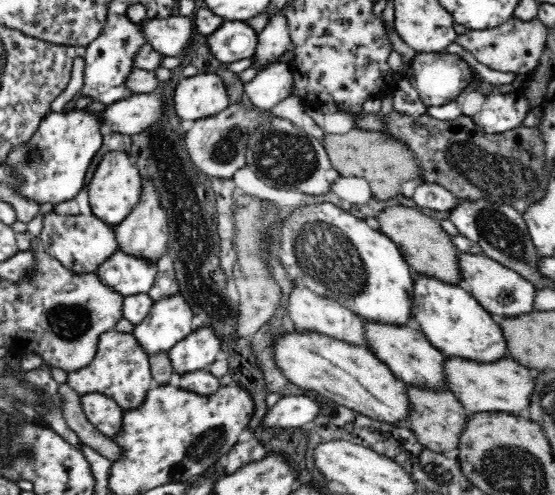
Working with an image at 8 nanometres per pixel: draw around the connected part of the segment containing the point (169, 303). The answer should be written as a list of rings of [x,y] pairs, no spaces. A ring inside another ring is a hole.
[[[180,292],[166,299],[156,300],[144,321],[135,325],[133,335],[152,355],[170,348],[193,333],[194,313]]]

